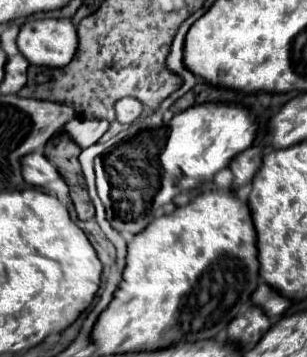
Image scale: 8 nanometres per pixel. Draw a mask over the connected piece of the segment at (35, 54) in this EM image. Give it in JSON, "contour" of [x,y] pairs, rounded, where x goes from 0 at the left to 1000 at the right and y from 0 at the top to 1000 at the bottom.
{"contour":[[[101,53],[62,98],[55,132],[101,182],[205,188],[251,143],[251,98],[231,53]]]}

